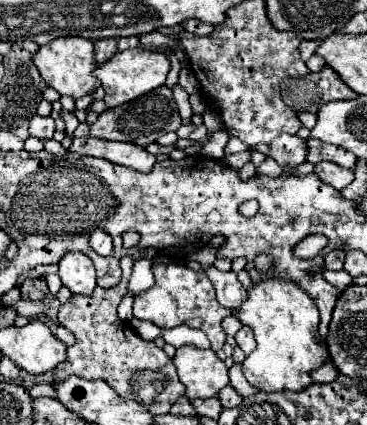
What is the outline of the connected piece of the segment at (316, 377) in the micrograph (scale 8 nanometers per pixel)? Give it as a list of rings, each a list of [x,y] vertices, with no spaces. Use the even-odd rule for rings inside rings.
[[[326,362],[326,366],[320,366],[320,368],[314,370],[314,374],[312,374],[312,382],[320,382],[320,384],[324,384],[324,382],[334,380],[336,376],[338,376],[336,366],[334,366],[332,362]]]

